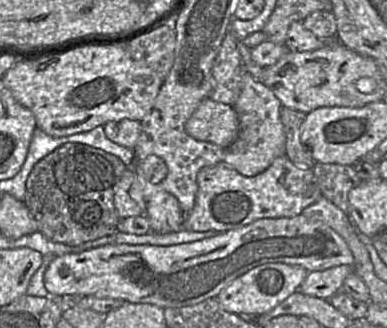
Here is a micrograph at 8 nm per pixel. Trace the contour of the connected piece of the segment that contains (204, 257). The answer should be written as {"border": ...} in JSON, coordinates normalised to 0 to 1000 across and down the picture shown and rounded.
{"border":[[[775,652],[667,668],[615,698],[488,741],[439,750],[282,744],[209,771],[145,780],[116,823],[111,863],[134,902],[287,909],[333,924],[393,927],[421,942],[494,933],[558,909],[610,848],[687,802],[773,808],[796,829],[811,829],[876,808],[915,811],[915,780],[894,735],[866,701],[829,674],[809,674]]]}

